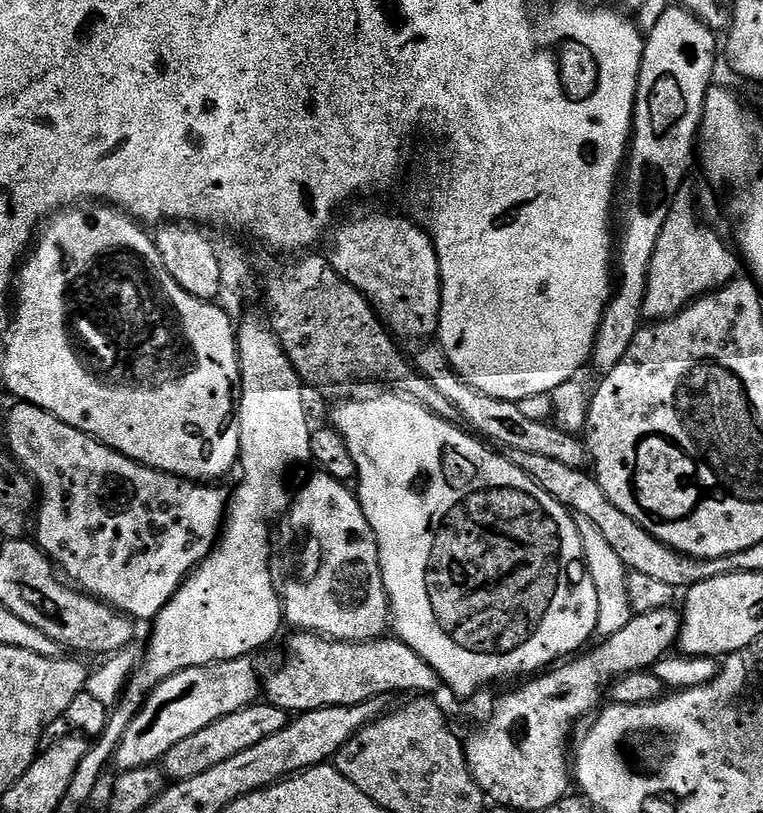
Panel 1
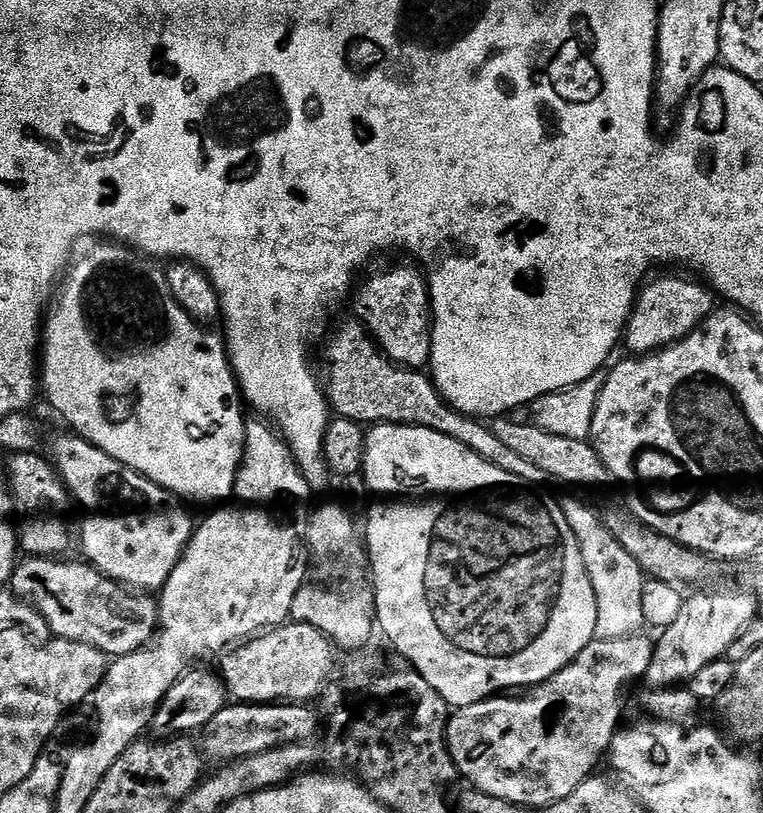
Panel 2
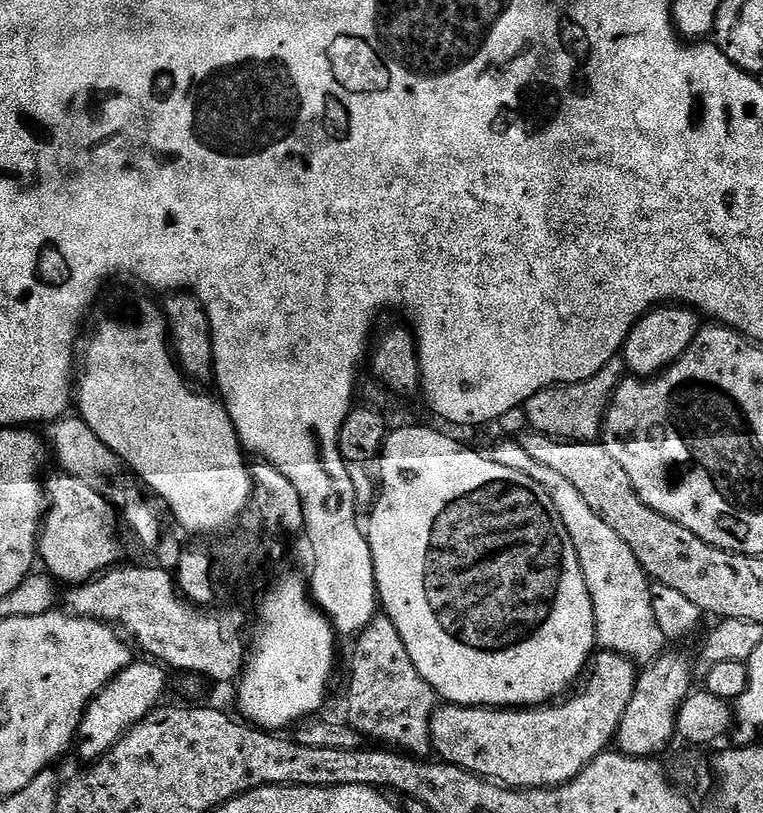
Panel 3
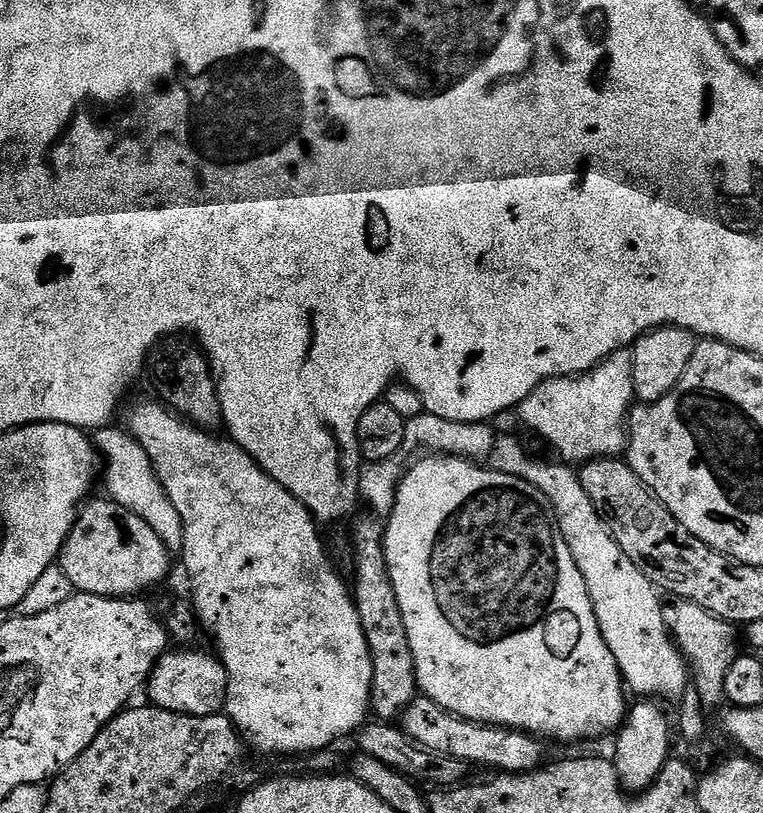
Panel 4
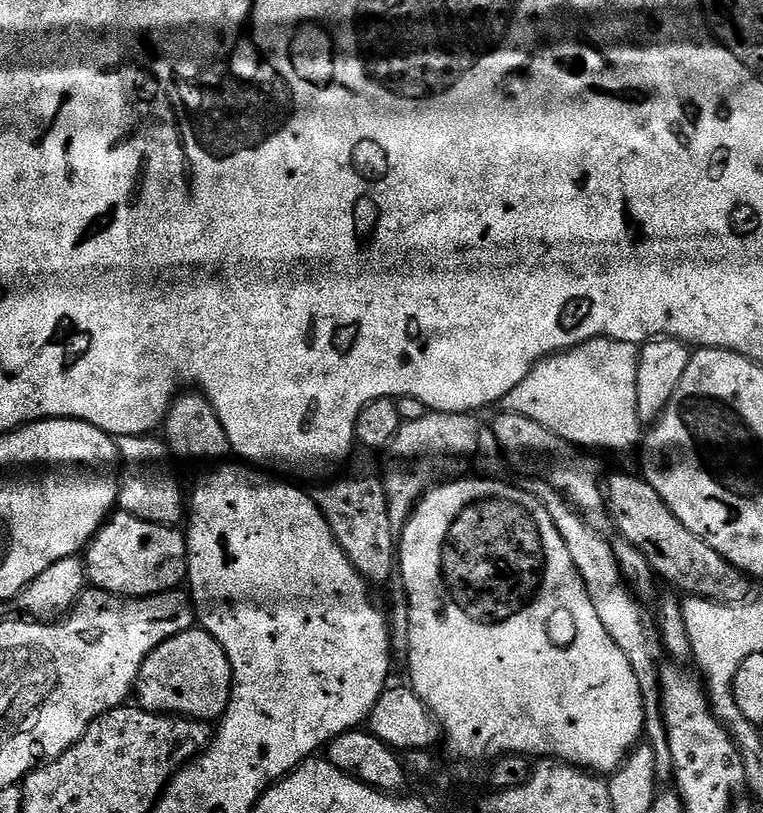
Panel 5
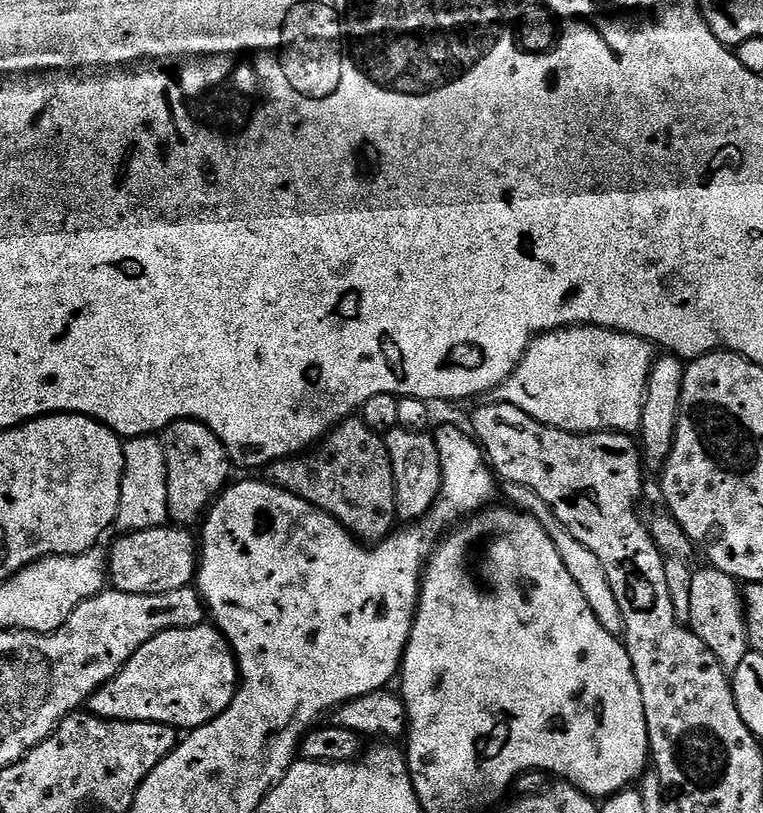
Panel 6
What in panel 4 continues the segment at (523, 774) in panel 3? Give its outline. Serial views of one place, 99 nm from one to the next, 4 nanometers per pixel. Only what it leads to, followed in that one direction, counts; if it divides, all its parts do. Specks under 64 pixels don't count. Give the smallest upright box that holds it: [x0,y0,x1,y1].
[401,696,541,774]

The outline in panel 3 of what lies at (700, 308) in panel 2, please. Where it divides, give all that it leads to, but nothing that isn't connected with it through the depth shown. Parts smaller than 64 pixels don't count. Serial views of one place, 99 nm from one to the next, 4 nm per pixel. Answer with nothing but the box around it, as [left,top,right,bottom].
[622,304,702,379]

